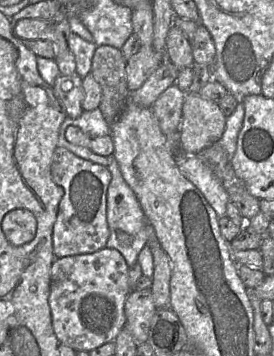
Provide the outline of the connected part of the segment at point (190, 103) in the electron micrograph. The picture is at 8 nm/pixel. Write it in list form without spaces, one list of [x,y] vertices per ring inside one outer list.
[[[187,94],[182,111],[179,147],[187,155],[198,155],[218,142],[226,128],[219,105],[199,94]]]

